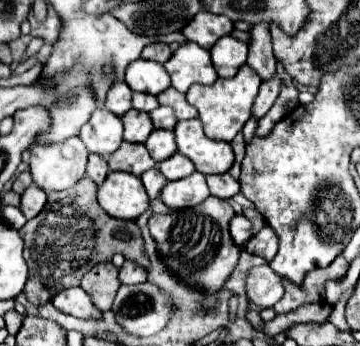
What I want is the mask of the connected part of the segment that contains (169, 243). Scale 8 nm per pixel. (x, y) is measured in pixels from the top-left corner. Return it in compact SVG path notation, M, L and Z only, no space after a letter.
M207 197L205 203L181 209L169 215L153 215L149 219L149 231L157 241L157 249L167 267L177 273L179 279L201 285L209 295L217 293L233 273L239 261L239 247L229 235L229 221L235 217L229 201Z

